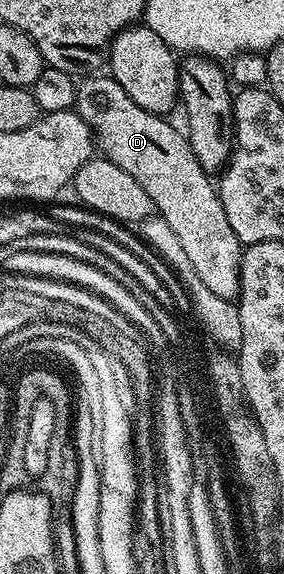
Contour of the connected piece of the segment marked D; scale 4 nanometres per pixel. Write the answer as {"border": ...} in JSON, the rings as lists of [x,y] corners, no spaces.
{"border":[[[91,75],[86,78],[87,81],[78,86],[77,92],[75,94],[75,108],[74,112],[78,113],[79,118],[91,128],[92,134],[95,138],[95,143],[98,152],[102,154],[106,160],[111,161],[117,167],[121,167],[121,171],[125,171],[125,175],[133,175],[133,179],[137,179],[137,183],[141,183],[141,187],[145,187],[145,191],[149,194],[149,199],[153,199],[155,208],[157,210],[158,216],[163,217],[165,222],[169,223],[170,227],[173,229],[173,234],[177,237],[177,243],[179,244],[179,253],[181,257],[191,264],[191,269],[193,272],[199,276],[199,281],[204,285],[206,292],[213,296],[222,297],[226,299],[235,299],[239,296],[239,264],[243,258],[244,246],[239,244],[237,235],[233,235],[233,227],[229,227],[229,219],[225,219],[225,211],[221,207],[221,199],[219,198],[219,190],[217,188],[216,182],[209,176],[209,173],[202,169],[198,165],[197,159],[194,158],[193,151],[190,149],[190,143],[186,136],[182,132],[175,130],[173,126],[167,122],[168,118],[166,116],[150,113],[145,111],[141,107],[137,107],[137,103],[133,103],[133,99],[129,99],[129,95],[125,95],[125,87],[121,87],[121,83],[117,83],[114,77],[110,75],[104,75],[104,77],[99,77],[103,75]]]}

